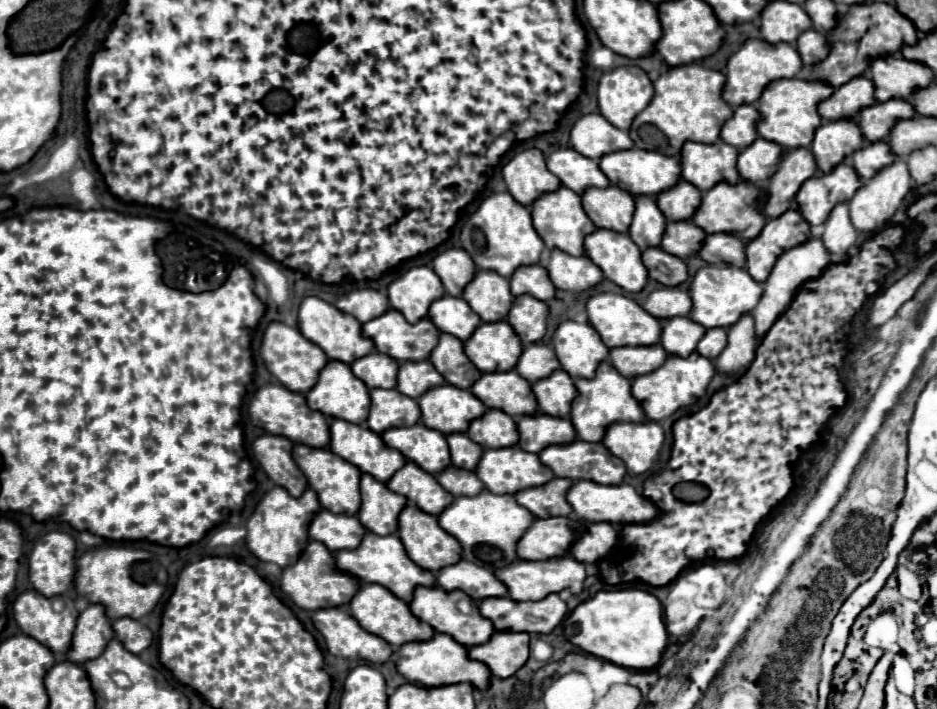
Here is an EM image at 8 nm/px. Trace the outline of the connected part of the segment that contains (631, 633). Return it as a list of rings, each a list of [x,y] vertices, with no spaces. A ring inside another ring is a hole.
[[[641,589],[599,591],[595,597],[579,603],[563,621],[563,635],[583,651],[629,669],[653,669],[659,665],[669,635],[663,623],[661,601]]]

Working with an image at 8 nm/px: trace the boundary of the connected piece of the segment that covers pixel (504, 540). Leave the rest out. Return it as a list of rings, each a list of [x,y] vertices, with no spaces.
[[[487,489],[475,497],[457,497],[437,519],[439,525],[463,545],[463,559],[491,571],[507,567],[519,559],[517,541],[535,521],[533,513],[525,511],[525,507],[517,503],[515,495],[495,495]]]

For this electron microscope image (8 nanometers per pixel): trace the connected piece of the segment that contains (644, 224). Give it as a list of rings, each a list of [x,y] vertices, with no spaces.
[[[645,195],[635,197],[635,215],[629,229],[629,237],[639,245],[641,251],[661,245],[665,225],[667,219],[657,207],[657,201],[653,197]]]

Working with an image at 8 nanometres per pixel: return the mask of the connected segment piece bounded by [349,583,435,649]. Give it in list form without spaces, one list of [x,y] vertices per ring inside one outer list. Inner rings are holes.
[[[365,583],[361,585],[361,589],[357,591],[357,595],[351,599],[349,603],[349,611],[351,615],[359,621],[359,625],[385,639],[389,645],[393,645],[395,649],[405,645],[405,643],[411,643],[411,641],[427,641],[435,635],[433,627],[429,627],[427,623],[423,623],[421,619],[417,619],[411,611],[409,611],[409,605],[401,599],[397,599],[389,589],[381,587],[381,585],[375,585],[375,583]]]

